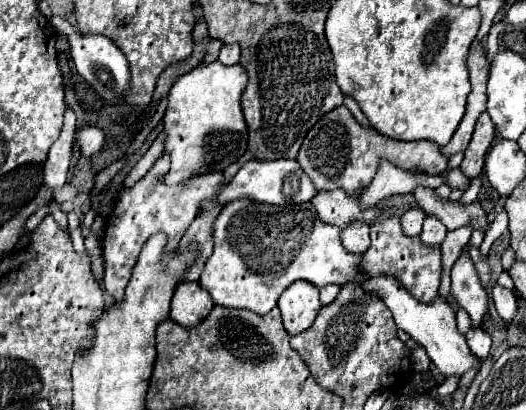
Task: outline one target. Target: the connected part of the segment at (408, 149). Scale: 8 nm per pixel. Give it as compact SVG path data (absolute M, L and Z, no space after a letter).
M339 106L333 112L329 112L327 116L323 116L311 128L311 132L305 136L305 142L297 154L297 160L303 168L303 172L307 172L307 176L311 176L317 190L343 188L345 192L355 192L357 188L367 188L377 172L381 158L389 160L391 164L395 164L401 170L415 172L415 168L423 168L423 172L429 172L435 176L443 174L445 182L451 188L457 188L461 192L465 192L471 184L471 178L467 178L461 172L461 168L453 168L453 170L449 168L449 158L445 154L441 154L441 148L437 142L431 142L431 140L401 142L401 140L381 136L373 128L363 128L345 106Z

